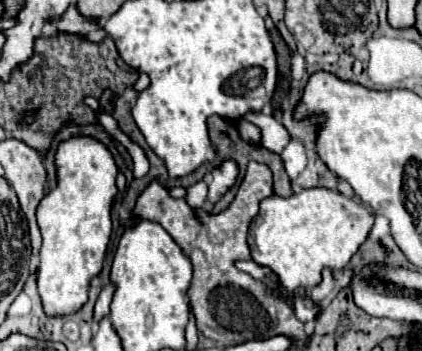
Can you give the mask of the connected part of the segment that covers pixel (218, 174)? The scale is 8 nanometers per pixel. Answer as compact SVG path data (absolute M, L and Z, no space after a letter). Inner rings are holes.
M225 160L207 175L207 201L215 204L231 186L235 186L235 182L237 182L237 164L232 160Z

